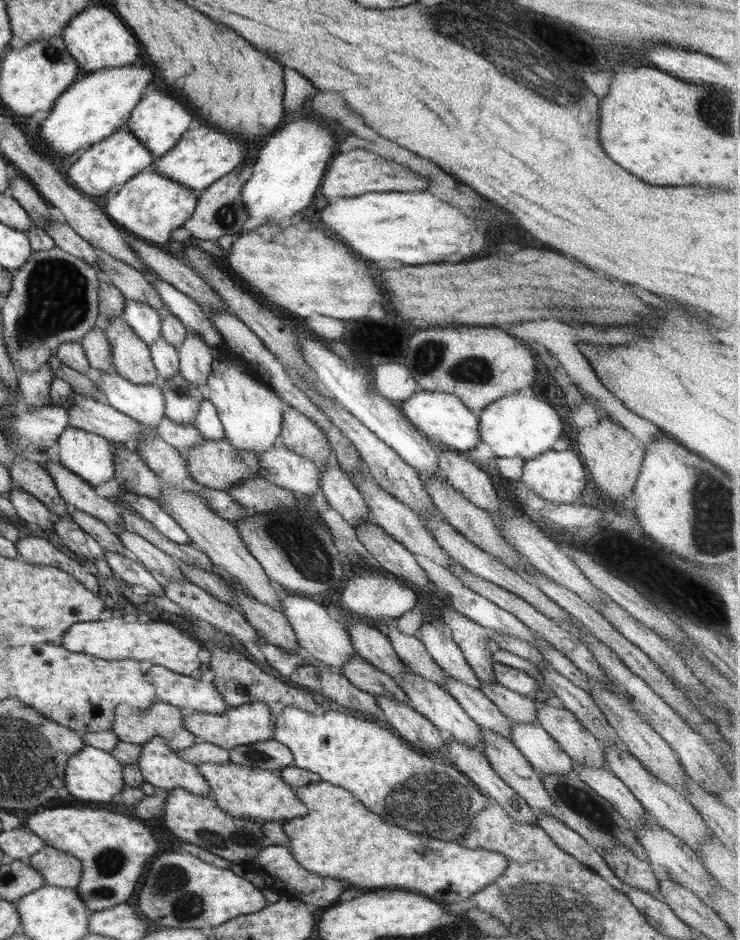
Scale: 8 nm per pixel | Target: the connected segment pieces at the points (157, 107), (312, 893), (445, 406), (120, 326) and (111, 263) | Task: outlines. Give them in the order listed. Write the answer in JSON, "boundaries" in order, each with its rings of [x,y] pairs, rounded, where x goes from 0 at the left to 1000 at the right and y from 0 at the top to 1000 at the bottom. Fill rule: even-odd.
{"boundaries":[[[[208,96],[189,104],[189,109],[178,117],[168,136],[176,137],[181,141],[181,146],[186,147],[186,150],[192,151],[208,166],[219,166],[227,160],[232,160],[241,153],[241,149],[246,147],[246,143],[266,131],[262,119],[241,100]]],[[[365,899],[359,902],[354,902],[349,906],[349,911],[341,913],[343,921],[351,923],[351,928],[359,930],[361,938],[369,935],[378,936],[384,940],[384,947],[386,951],[392,951],[393,955],[411,959],[411,961],[422,963],[424,966],[434,964],[446,965],[458,960],[459,951],[474,945],[470,937],[462,937],[459,935],[449,933],[432,932],[427,929],[422,929],[411,924],[411,922],[403,919],[400,912],[395,910],[395,905],[389,901],[380,899]]],[[[568,415],[551,426],[546,426],[541,430],[541,436],[589,476],[596,472],[608,479],[632,480],[641,479],[643,472],[649,470],[647,441],[638,439],[630,431],[624,430],[624,424],[614,419]]],[[[165,336],[149,337],[139,352],[150,369],[154,394],[186,409],[215,406],[201,367],[193,364]]],[[[141,266],[128,267],[131,286],[138,290],[138,296],[157,304],[172,318],[200,322],[211,331],[224,324],[214,309],[186,287],[153,274]]]]}

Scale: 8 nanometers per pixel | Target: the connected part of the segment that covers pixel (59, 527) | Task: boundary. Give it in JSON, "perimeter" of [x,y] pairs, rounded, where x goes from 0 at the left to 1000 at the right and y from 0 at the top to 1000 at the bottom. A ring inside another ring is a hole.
{"perimeter":[[[76,551],[73,567],[81,578],[103,589],[111,589],[120,598],[127,598],[134,593],[141,594],[143,585],[124,570],[116,568],[97,552]]]}

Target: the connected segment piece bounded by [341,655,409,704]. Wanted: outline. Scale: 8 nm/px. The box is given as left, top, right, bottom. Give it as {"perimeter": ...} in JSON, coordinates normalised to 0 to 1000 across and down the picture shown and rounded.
{"perimeter":[[[486,697],[470,701],[462,707],[461,717],[485,734],[492,734],[503,740],[522,740],[536,747],[553,749],[549,737],[539,732],[536,726]]]}

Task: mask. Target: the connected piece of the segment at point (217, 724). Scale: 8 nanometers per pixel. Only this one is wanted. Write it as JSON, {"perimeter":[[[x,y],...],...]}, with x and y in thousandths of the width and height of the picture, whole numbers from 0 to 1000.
{"perimeter":[[[343,747],[332,750],[311,753],[300,760],[286,760],[273,756],[253,759],[246,769],[251,777],[264,782],[264,790],[284,789],[292,794],[307,797],[316,794],[343,791],[369,786],[372,767],[368,766],[368,756],[359,747]]]}

